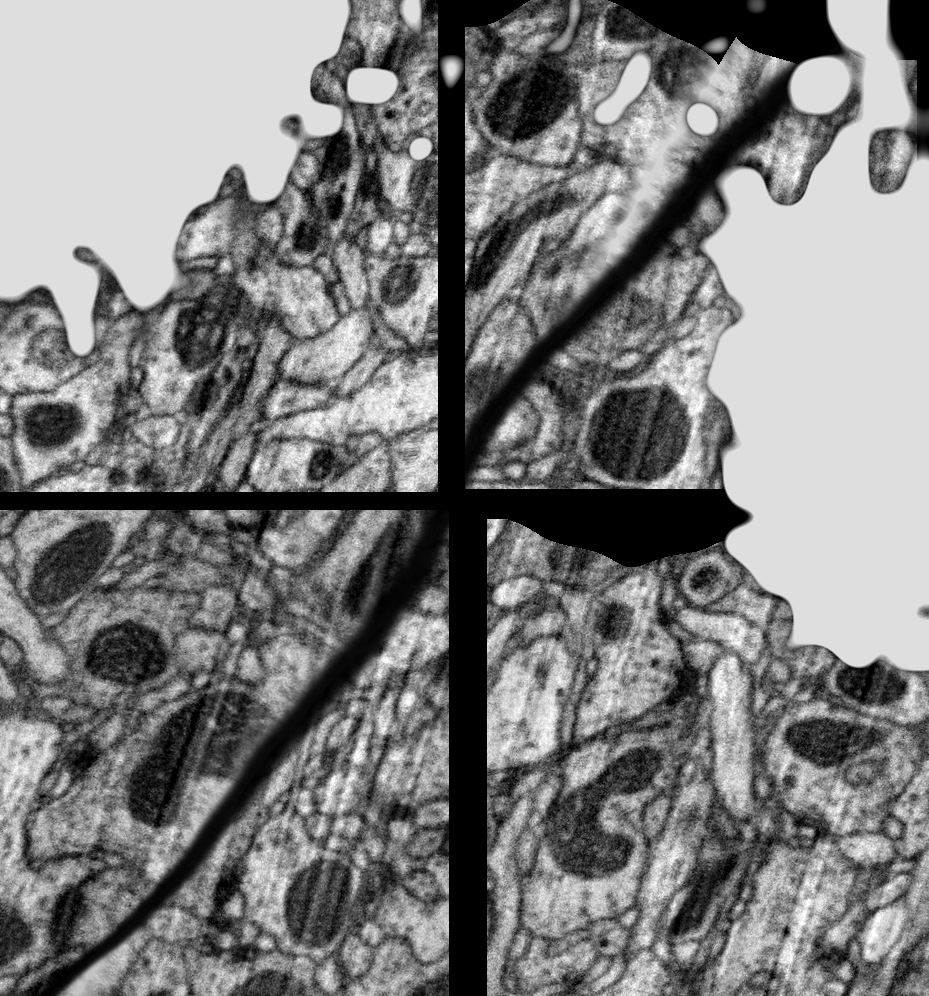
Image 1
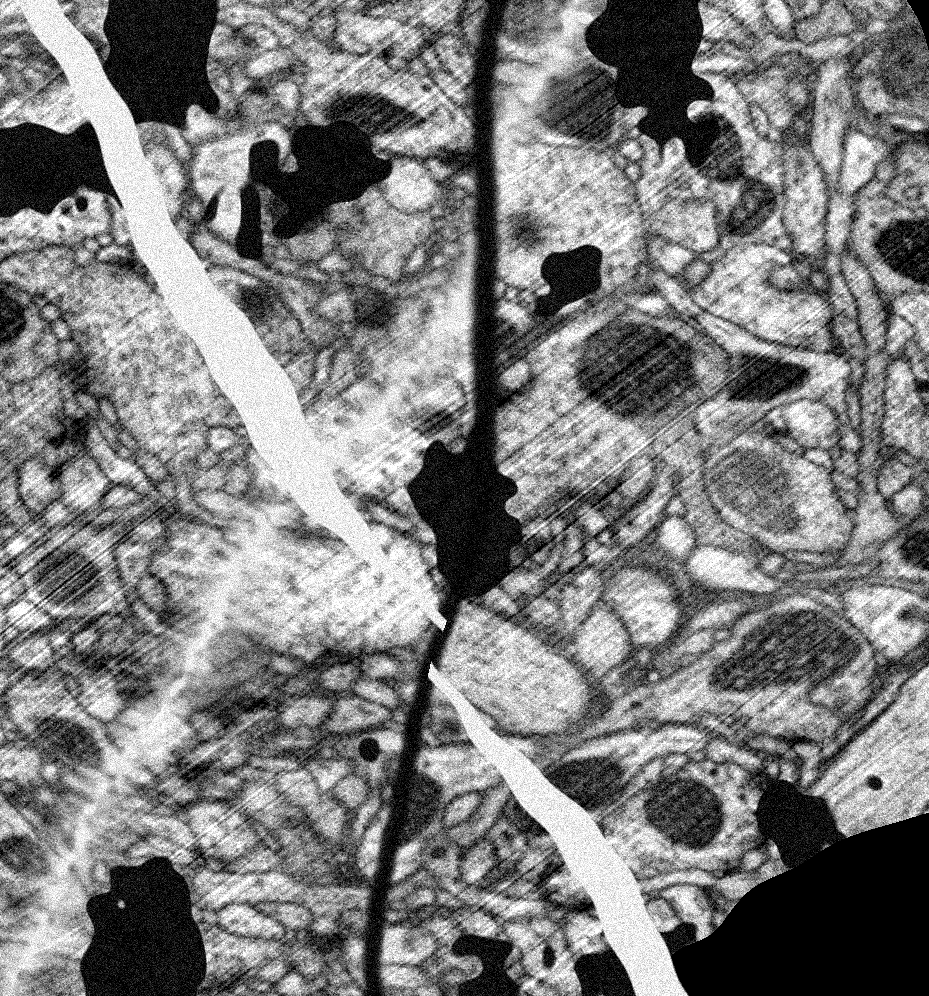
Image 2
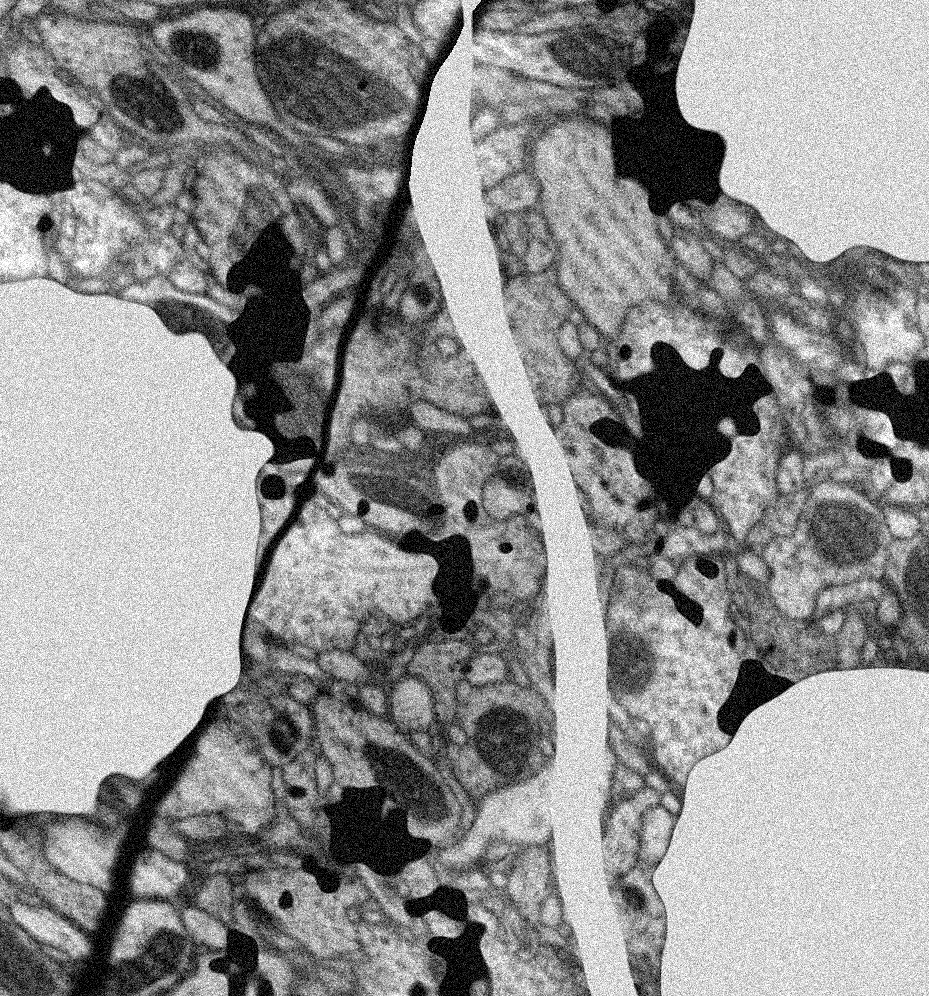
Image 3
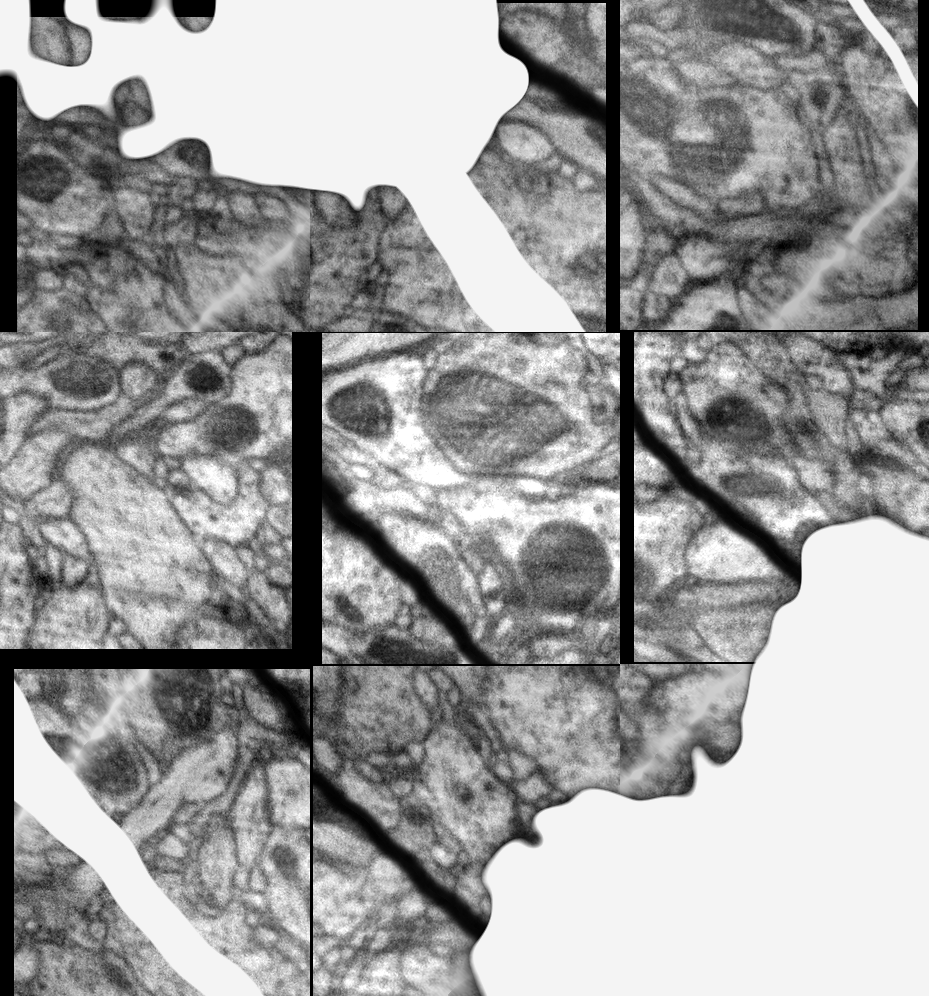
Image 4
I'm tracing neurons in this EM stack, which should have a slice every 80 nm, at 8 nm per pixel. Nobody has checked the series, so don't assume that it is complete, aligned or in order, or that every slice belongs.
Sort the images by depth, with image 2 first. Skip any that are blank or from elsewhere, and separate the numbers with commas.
2, 3, 4, 1

